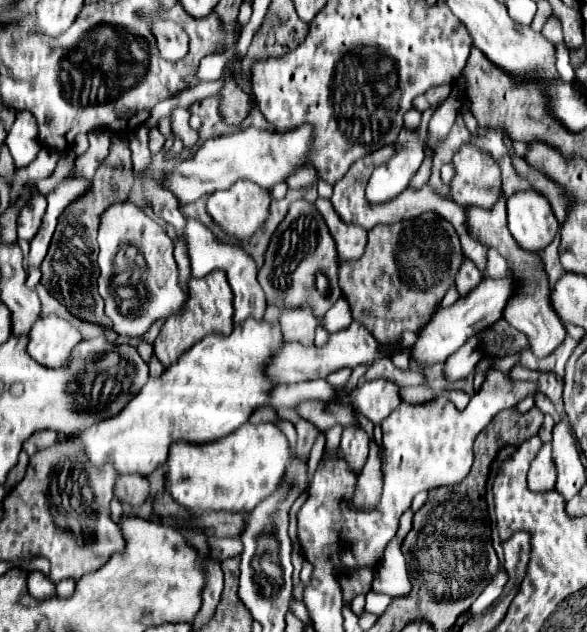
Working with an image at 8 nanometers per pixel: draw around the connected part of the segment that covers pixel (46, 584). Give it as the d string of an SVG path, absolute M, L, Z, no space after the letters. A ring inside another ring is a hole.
M34 571L28 575L28 589L30 589L30 595L34 599L46 599L46 597L52 597L54 595L54 583L50 581L50 577L46 577L44 573L40 571Z

